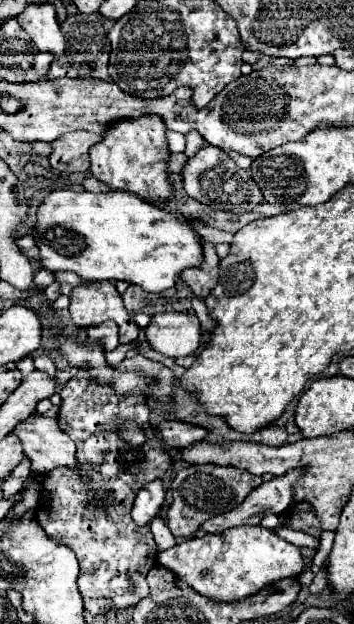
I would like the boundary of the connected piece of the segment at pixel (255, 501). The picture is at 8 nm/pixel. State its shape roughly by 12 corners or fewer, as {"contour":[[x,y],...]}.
{"contour":[[302,472],[260,484],[238,508],[206,520],[220,534],[260,524],[294,502],[290,488]]}

